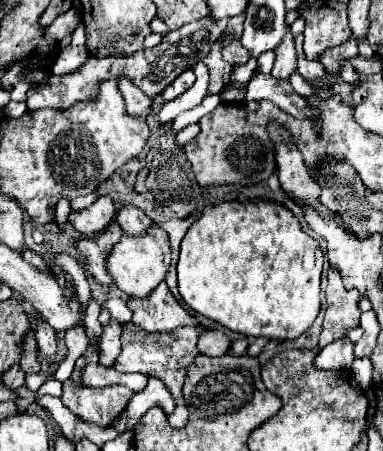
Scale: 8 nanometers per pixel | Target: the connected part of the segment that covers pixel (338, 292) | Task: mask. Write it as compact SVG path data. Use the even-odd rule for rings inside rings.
M331 264L329 276L327 276L327 288L325 288L327 310L323 318L323 330L319 336L319 348L343 338L351 328L359 326L359 316L361 316L359 291L348 290L347 298L341 300L343 296L345 296L345 288L341 284L341 276L337 268Z

